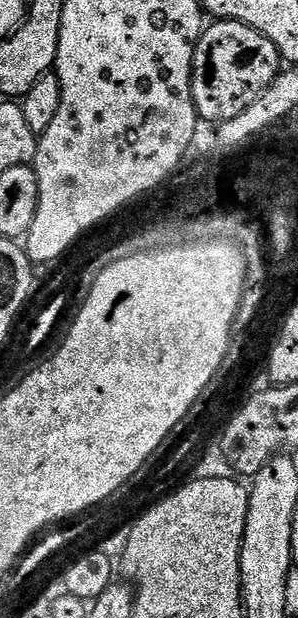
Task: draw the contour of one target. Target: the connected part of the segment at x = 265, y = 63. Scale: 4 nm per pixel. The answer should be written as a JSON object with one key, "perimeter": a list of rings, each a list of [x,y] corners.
{"perimeter":[[[212,21],[195,46],[191,73],[195,111],[204,123],[218,124],[233,120],[233,116],[241,116],[249,104],[257,101],[270,88],[279,73],[281,59],[273,40],[240,22]]]}

